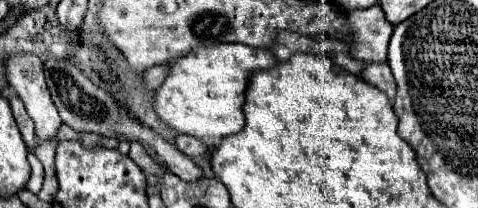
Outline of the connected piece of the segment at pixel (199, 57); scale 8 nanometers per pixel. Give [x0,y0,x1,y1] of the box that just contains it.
[153,44,275,140]

